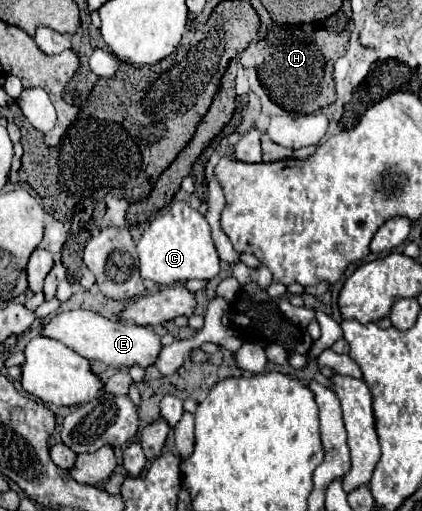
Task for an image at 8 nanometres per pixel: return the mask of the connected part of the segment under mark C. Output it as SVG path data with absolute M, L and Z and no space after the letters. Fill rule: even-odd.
M188 202L170 204L166 212L156 216L156 220L150 224L150 228L142 234L138 242L138 256L140 276L164 286L190 278L210 280L220 272L220 260L212 242L208 220Z

